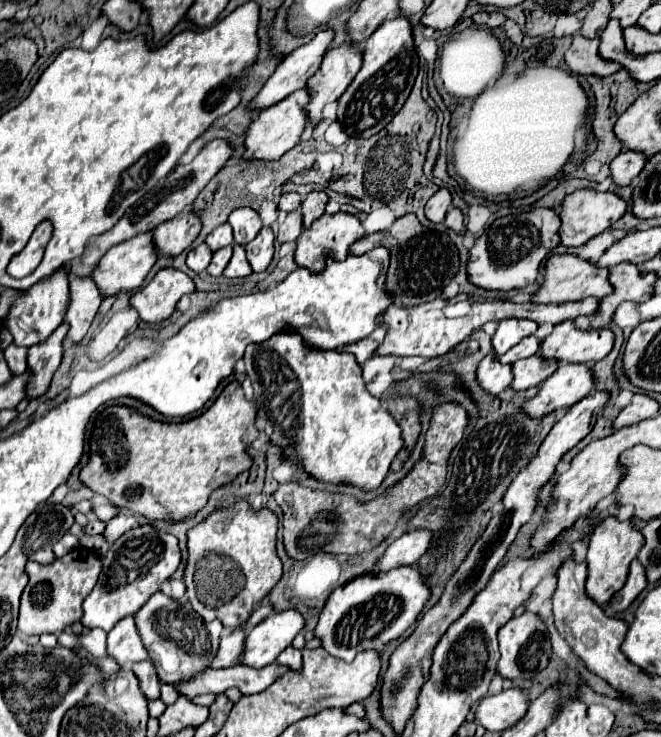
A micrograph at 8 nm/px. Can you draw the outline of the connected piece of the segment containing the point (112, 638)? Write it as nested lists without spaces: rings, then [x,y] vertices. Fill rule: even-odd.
[[[132,616],[120,620],[110,630],[106,650],[108,650],[108,656],[118,662],[118,666],[134,664],[134,662],[148,658],[148,650],[144,648],[142,640],[140,640],[140,634],[136,630]]]

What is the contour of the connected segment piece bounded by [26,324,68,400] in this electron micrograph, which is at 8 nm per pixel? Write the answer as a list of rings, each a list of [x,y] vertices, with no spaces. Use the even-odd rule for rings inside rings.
[[[60,324],[60,328],[54,330],[54,334],[46,342],[32,346],[28,350],[28,356],[26,356],[26,368],[30,372],[30,378],[26,384],[28,400],[34,400],[34,398],[40,398],[42,394],[46,394],[52,374],[56,372],[56,368],[62,360],[62,342],[64,342],[66,330],[68,330],[68,326]]]

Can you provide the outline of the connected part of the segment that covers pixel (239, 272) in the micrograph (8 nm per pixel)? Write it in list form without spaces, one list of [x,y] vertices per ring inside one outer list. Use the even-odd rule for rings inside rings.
[[[234,246],[234,254],[232,254],[232,260],[228,262],[226,270],[224,270],[224,276],[226,278],[244,278],[252,274],[252,268],[246,260],[246,252],[242,246]]]

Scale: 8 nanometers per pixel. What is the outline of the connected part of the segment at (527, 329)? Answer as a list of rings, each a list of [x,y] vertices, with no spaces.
[[[508,318],[502,320],[492,336],[492,350],[496,356],[508,352],[516,342],[520,342],[526,336],[532,336],[538,330],[538,324],[532,320],[516,320]]]

